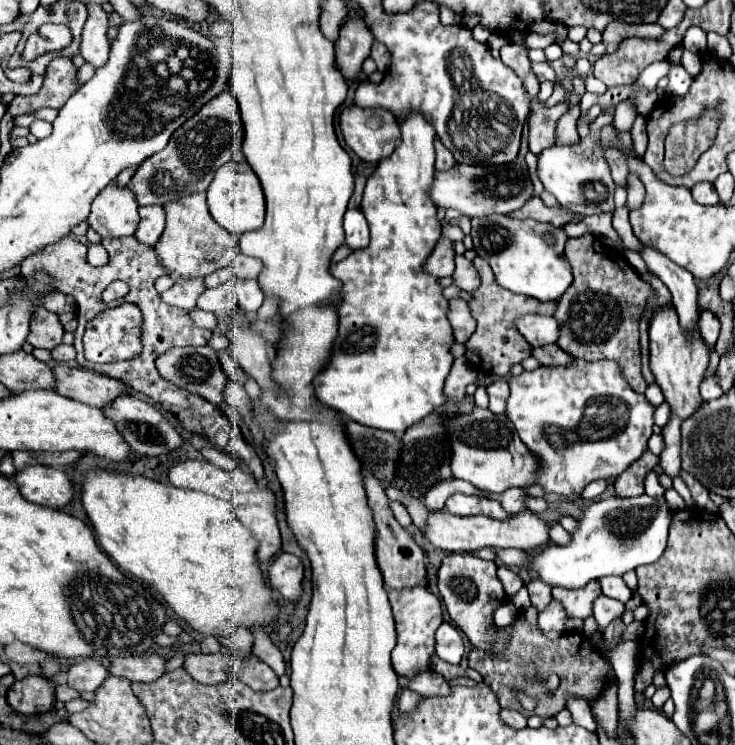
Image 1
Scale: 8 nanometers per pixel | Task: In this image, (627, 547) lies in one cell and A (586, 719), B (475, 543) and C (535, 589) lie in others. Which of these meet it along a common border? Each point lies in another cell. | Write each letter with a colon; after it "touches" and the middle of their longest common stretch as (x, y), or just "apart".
A: apart
B: touches (542, 547)
C: touches (543, 580)

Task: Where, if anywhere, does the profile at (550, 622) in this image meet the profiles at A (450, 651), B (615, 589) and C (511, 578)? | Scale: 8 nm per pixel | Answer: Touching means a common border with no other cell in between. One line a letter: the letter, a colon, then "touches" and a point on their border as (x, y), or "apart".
A: apart
B: apart
C: apart

